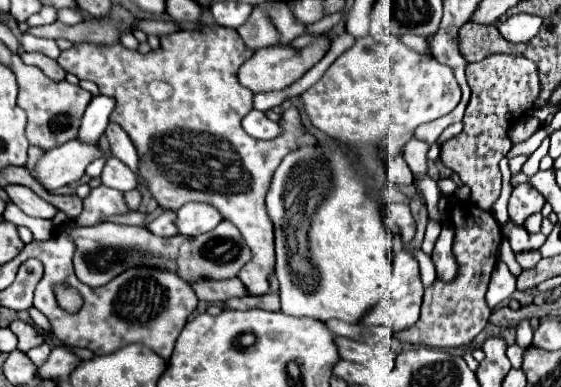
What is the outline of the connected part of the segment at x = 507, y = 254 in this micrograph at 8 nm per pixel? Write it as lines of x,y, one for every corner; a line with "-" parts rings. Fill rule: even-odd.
503,238
503,242
501,242
501,246
499,246
499,258
509,266
509,270
511,270
513,276
517,276
517,274
521,272
521,266
517,264
515,254
513,254
513,250
509,248
509,242
507,242
505,238

